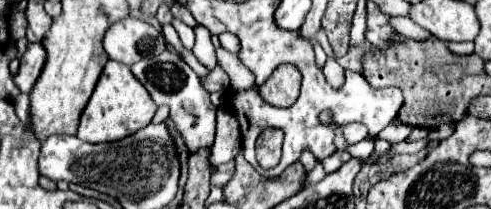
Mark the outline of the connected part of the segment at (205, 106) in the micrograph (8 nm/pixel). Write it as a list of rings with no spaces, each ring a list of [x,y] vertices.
[[[161,53],[153,59],[141,59],[131,65],[133,75],[143,83],[157,105],[169,105],[171,119],[175,121],[177,131],[185,139],[189,151],[197,151],[199,147],[209,147],[215,139],[215,105],[209,101],[209,93],[203,89],[195,71],[175,53]]]

